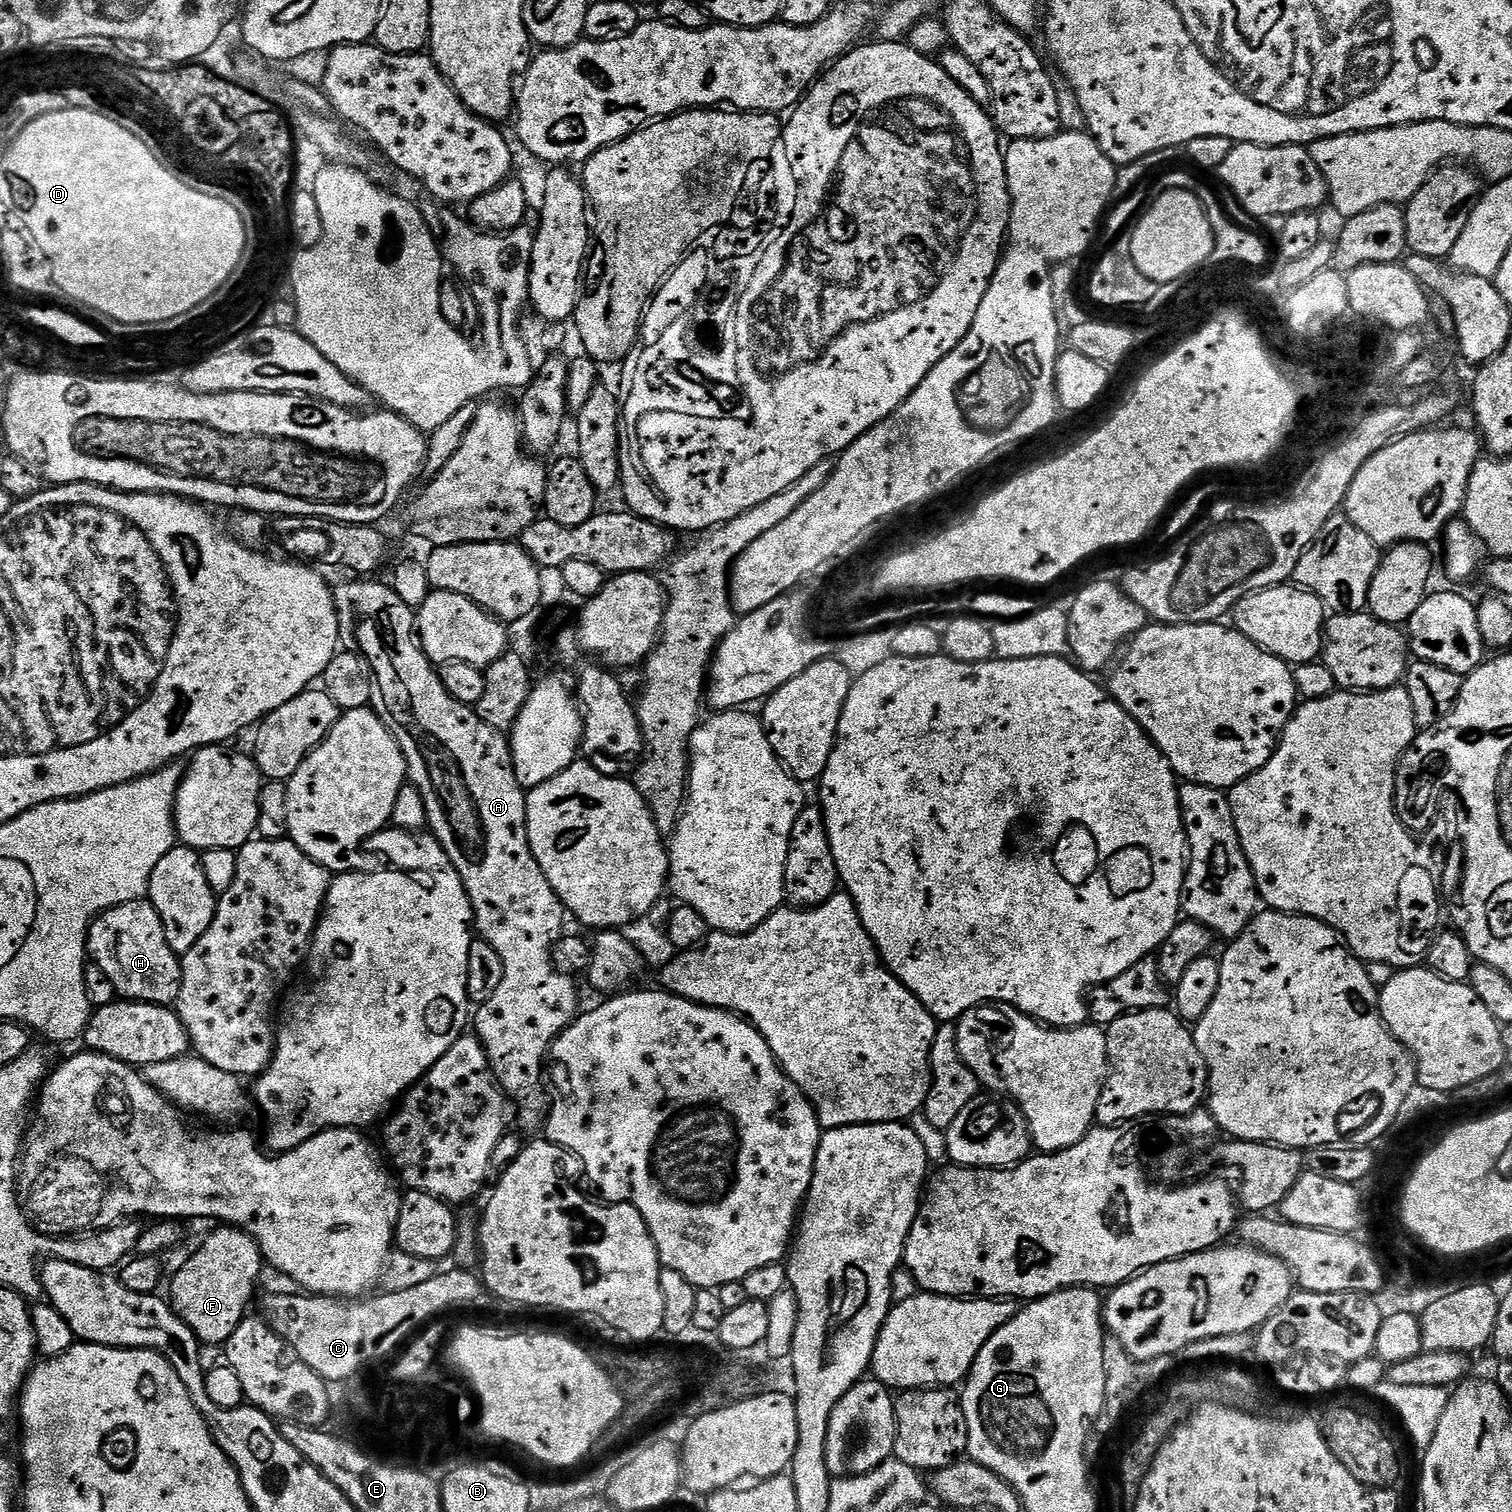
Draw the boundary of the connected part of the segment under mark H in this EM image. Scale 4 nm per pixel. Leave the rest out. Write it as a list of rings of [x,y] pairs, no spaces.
[[[135,900],[114,906],[98,916],[88,931],[91,963],[102,966],[106,978],[114,982],[117,997],[137,1004],[175,1005],[182,978],[181,957],[170,950],[166,930],[151,900]]]

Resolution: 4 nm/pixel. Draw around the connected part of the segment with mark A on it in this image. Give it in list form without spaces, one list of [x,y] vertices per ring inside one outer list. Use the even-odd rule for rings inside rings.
[[[352,578],[349,584],[336,584],[334,595],[336,597],[336,616],[340,619],[338,635],[341,645],[347,651],[357,652],[368,664],[368,669],[372,672],[372,702],[371,707],[374,709],[380,721],[388,727],[392,737],[400,743],[401,750],[404,751],[404,761],[408,764],[408,775],[411,783],[422,794],[422,802],[428,811],[428,828],[434,837],[435,843],[444,847],[446,854],[452,860],[452,864],[458,870],[458,874],[464,883],[466,894],[472,903],[472,914],[474,917],[474,928],[478,933],[479,939],[484,940],[494,950],[498,952],[502,960],[502,982],[499,983],[498,990],[491,995],[490,1000],[479,1005],[474,1012],[474,1035],[484,1048],[484,1053],[488,1055],[488,1067],[492,1070],[492,1078],[499,1084],[504,1095],[508,1097],[513,1105],[516,1104],[521,1108],[520,1124],[524,1128],[541,1127],[542,1124],[542,1108],[540,1112],[540,1071],[544,1068],[544,1059],[547,1061],[550,1056],[552,1043],[560,1037],[564,1029],[576,1019],[580,1004],[580,992],[576,989],[576,984],[571,975],[558,970],[558,965],[552,961],[552,949],[556,946],[556,941],[560,939],[564,928],[564,916],[566,917],[566,909],[564,903],[556,896],[556,891],[550,886],[550,882],[546,878],[546,874],[542,874],[542,870],[538,866],[538,862],[534,858],[534,854],[528,845],[528,823],[526,822],[526,802],[528,801],[525,789],[520,787],[518,778],[514,774],[514,766],[512,765],[512,745],[509,737],[505,733],[494,730],[490,726],[486,726],[486,722],[482,722],[482,718],[478,718],[478,714],[469,705],[458,702],[448,691],[446,686],[440,680],[440,673],[434,667],[424,649],[420,647],[418,633],[416,631],[416,612],[410,606],[406,606],[406,602],[402,602],[402,598],[396,593],[396,589],[387,583],[379,584],[376,578]]]

